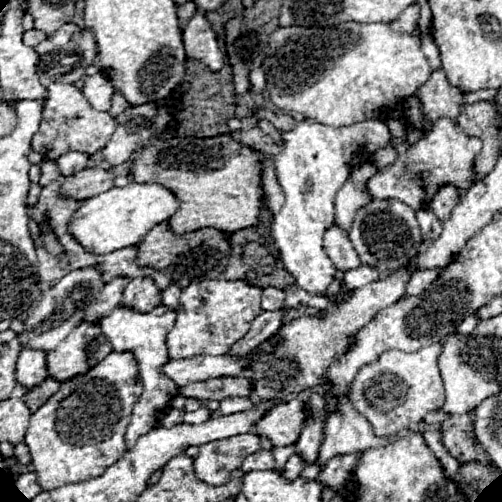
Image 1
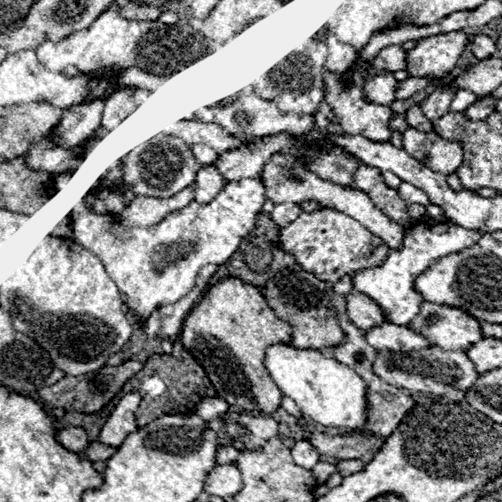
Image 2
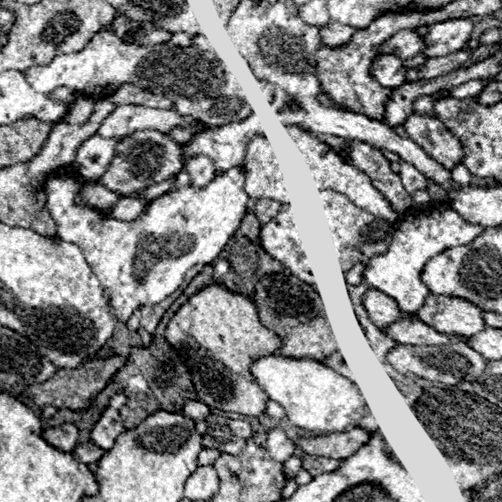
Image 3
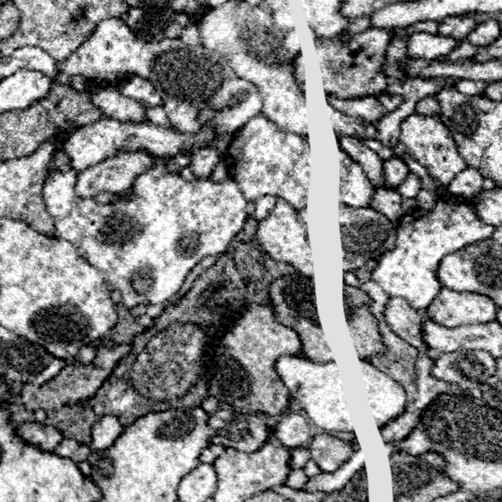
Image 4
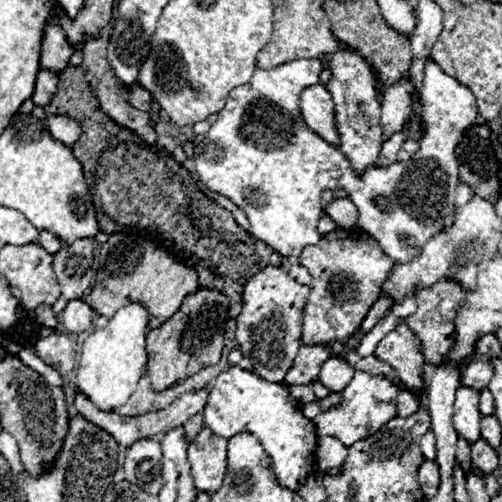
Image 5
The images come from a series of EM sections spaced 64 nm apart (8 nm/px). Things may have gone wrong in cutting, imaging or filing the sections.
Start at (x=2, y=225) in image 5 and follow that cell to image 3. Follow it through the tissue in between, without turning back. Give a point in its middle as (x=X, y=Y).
(x=203, y=485)

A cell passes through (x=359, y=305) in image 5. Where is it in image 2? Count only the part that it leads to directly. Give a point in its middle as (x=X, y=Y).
(x=287, y=182)

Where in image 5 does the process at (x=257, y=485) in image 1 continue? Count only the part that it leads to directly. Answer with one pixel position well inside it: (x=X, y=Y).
(x=490, y=429)

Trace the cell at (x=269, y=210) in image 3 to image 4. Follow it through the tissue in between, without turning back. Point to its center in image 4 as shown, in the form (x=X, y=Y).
(x=265, y=206)

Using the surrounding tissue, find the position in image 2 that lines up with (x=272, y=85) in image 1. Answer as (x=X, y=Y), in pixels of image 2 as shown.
(x=114, y=346)

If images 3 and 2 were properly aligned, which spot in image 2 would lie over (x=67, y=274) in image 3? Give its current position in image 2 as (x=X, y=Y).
(x=86, y=280)

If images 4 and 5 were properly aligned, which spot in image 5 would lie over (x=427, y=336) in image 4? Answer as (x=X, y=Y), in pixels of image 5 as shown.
(x=175, y=422)

